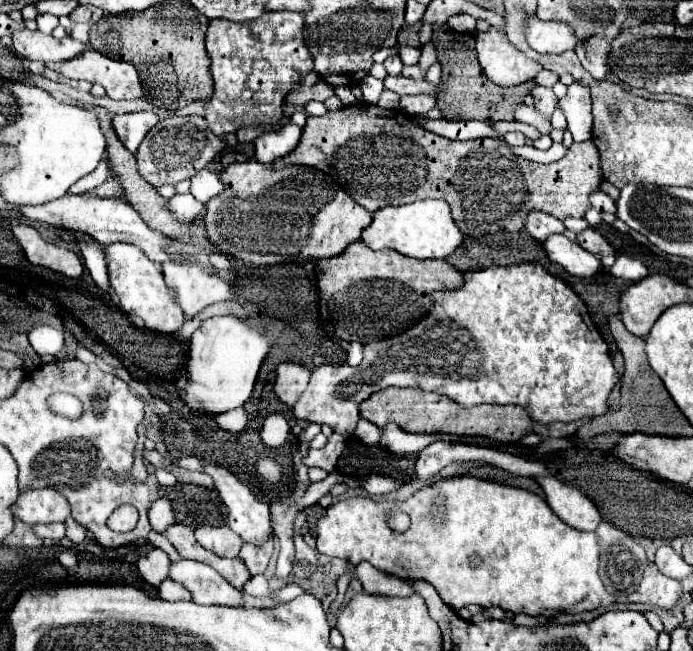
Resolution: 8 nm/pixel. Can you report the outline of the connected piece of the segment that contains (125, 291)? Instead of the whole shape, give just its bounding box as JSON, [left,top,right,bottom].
[104,242,184,334]

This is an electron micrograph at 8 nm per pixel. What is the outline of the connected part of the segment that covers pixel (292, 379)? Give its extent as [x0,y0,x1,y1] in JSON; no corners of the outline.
[274,362,310,406]

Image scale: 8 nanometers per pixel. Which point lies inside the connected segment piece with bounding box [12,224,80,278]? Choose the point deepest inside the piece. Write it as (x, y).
(38, 252)

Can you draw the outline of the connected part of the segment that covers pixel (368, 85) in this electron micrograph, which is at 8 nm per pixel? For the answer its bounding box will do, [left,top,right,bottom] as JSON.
[359,74,384,105]

